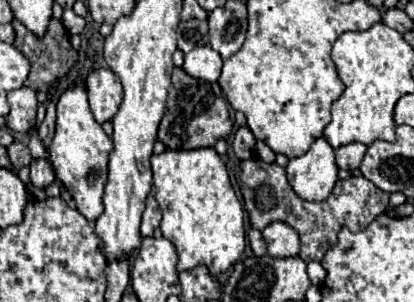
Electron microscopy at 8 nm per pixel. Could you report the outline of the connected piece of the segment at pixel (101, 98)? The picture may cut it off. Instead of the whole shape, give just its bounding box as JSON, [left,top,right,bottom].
[86,68,122,124]

